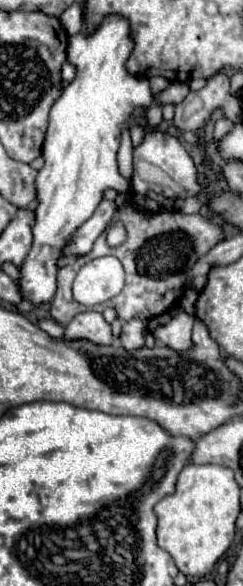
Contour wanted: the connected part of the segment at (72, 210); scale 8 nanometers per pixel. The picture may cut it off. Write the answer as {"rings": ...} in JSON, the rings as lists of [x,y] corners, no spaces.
{"rings":[[[107,16],[95,34],[77,34],[69,38],[67,60],[77,66],[75,80],[63,90],[49,114],[49,128],[43,142],[43,168],[37,172],[37,208],[33,224],[33,246],[19,266],[19,292],[35,306],[53,300],[57,290],[57,262],[71,242],[75,230],[95,212],[107,188],[119,188],[127,194],[129,182],[119,174],[117,148],[121,130],[137,106],[157,102],[179,104],[189,94],[183,82],[169,84],[163,92],[151,94],[149,80],[129,76],[125,60],[133,50],[129,22],[121,16]]]}

